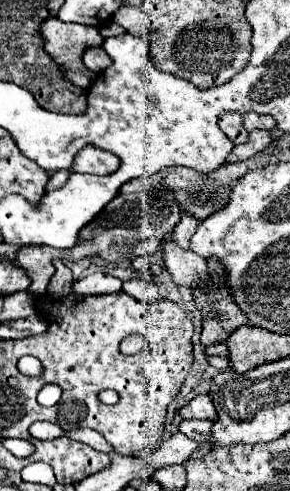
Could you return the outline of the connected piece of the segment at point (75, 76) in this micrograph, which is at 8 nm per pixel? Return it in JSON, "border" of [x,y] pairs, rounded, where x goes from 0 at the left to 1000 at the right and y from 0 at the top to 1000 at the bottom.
{"border":[[[197,35],[155,39],[134,55],[148,100],[183,116],[183,124],[210,136],[217,157],[245,165],[259,177],[300,181],[328,153],[286,132],[279,116],[300,96],[334,96],[355,88],[355,75],[328,55],[293,55],[266,47],[224,47]]]}

